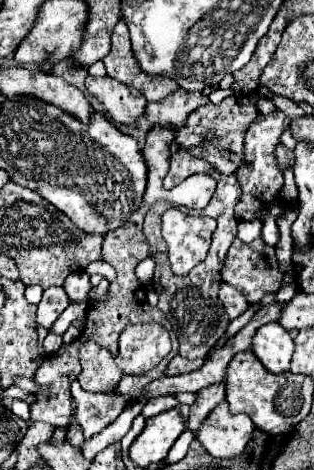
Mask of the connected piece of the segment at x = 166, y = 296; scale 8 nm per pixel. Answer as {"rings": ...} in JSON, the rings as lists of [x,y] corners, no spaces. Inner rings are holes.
{"rings":[[[175,150],[173,152],[171,168],[169,168],[165,180],[163,180],[163,188],[169,190],[175,184],[179,184],[181,180],[185,180],[187,176],[195,174],[195,172],[209,172],[213,178],[217,178],[217,190],[213,194],[215,202],[211,202],[203,210],[203,214],[215,216],[215,220],[217,220],[217,230],[213,234],[213,242],[211,242],[211,248],[207,252],[207,258],[201,264],[197,264],[185,276],[177,276],[177,274],[171,272],[171,264],[169,264],[169,258],[167,258],[167,244],[163,242],[163,236],[161,236],[161,218],[163,218],[163,212],[167,208],[171,208],[169,202],[153,204],[151,210],[147,212],[145,224],[143,224],[143,232],[145,232],[147,242],[151,246],[151,258],[157,264],[155,266],[155,276],[153,276],[153,282],[151,282],[153,290],[159,292],[157,308],[165,314],[165,318],[171,322],[171,326],[173,326],[173,330],[177,334],[179,354],[183,358],[189,358],[189,360],[195,360],[195,358],[201,358],[201,356],[209,354],[209,350],[213,350],[213,346],[215,346],[215,340],[219,342],[219,338],[225,334],[225,330],[229,326],[227,312],[223,310],[223,304],[219,302],[219,286],[223,284],[221,268],[223,268],[223,262],[227,258],[227,250],[229,250],[231,242],[237,238],[237,220],[233,216],[233,208],[239,202],[239,194],[241,194],[235,174],[231,174],[231,176],[219,174],[219,170],[215,170],[211,166],[211,162],[191,158],[191,154],[187,154],[187,150]],[[193,336],[199,336],[199,342],[193,342]]]}

